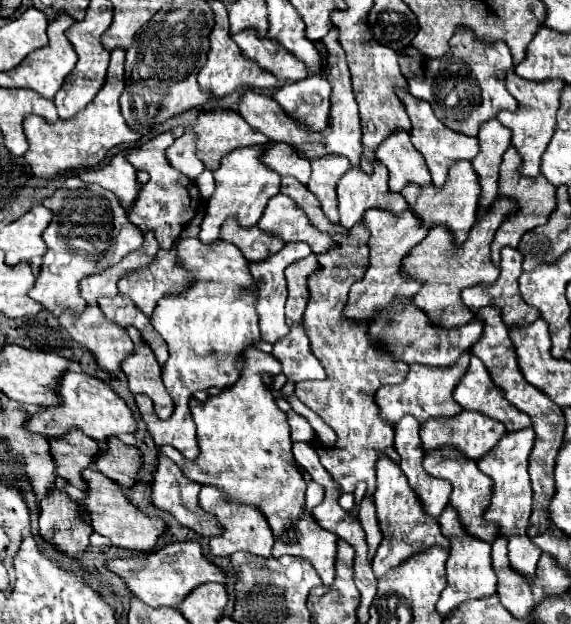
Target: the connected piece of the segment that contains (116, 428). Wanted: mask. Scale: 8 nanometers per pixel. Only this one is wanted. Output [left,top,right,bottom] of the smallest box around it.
[28,370,138,442]

